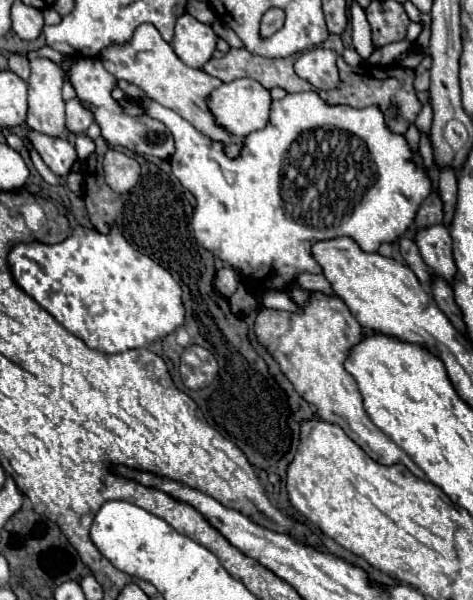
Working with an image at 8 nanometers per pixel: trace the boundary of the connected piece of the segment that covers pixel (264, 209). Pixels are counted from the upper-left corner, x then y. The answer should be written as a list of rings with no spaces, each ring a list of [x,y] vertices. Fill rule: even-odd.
[[[301,91],[301,93],[291,93],[291,95],[285,95],[283,99],[279,101],[273,101],[271,103],[271,111],[269,111],[269,123],[265,129],[259,129],[259,131],[253,131],[249,133],[243,141],[241,141],[241,151],[237,157],[229,157],[225,153],[225,143],[221,141],[213,141],[211,137],[199,133],[189,121],[185,121],[181,115],[177,115],[175,111],[151,101],[147,105],[147,115],[159,119],[161,123],[167,125],[167,129],[173,133],[175,137],[175,153],[171,157],[171,169],[173,169],[173,175],[181,181],[181,185],[185,189],[189,189],[195,199],[197,199],[197,207],[193,211],[193,219],[191,219],[191,225],[193,225],[193,233],[195,233],[195,239],[199,241],[201,247],[205,247],[207,251],[211,251],[215,257],[219,257],[221,261],[225,261],[227,265],[231,265],[243,279],[243,283],[247,287],[251,287],[253,291],[285,291],[295,279],[299,273],[321,273],[321,265],[315,261],[313,253],[311,253],[311,245],[317,243],[317,241],[325,241],[325,239],[337,239],[337,237],[351,237],[361,251],[365,253],[375,253],[379,249],[381,243],[393,243],[397,241],[405,231],[407,227],[411,225],[411,219],[415,219],[415,211],[419,209],[419,205],[423,203],[423,199],[431,193],[431,181],[423,169],[423,165],[419,163],[419,155],[411,153],[409,147],[407,147],[407,141],[405,137],[401,135],[391,135],[385,127],[385,121],[383,121],[383,115],[377,107],[365,107],[365,109],[353,109],[349,105],[329,105],[325,103],[315,91]],[[209,159],[215,161],[219,165],[219,171],[221,171],[221,177],[217,177],[217,181],[213,179],[213,169],[209,167]],[[227,175],[235,175],[235,181],[233,185],[227,181]]]

